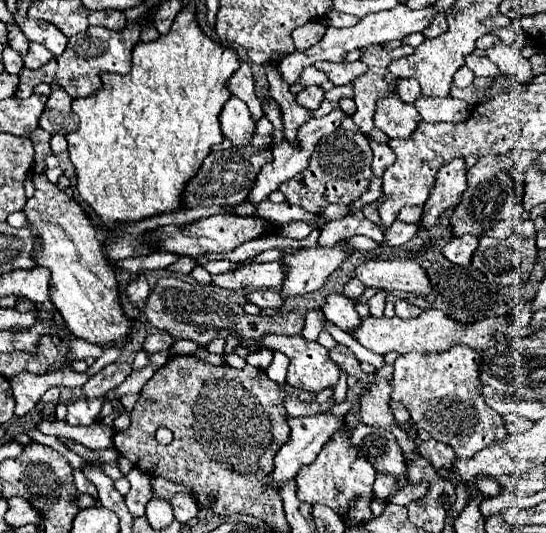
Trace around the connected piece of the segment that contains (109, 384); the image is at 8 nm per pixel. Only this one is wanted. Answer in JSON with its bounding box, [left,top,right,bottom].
[81,363,131,399]

